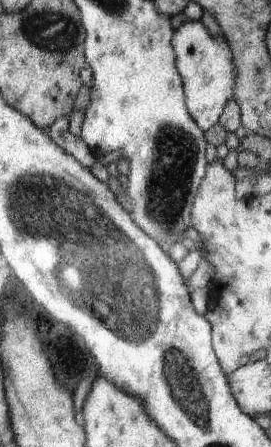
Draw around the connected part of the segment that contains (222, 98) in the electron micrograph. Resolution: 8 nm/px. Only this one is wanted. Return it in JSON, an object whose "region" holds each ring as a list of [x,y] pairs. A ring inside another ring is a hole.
{"region":[[[188,19],[174,30],[172,39],[176,69],[184,88],[186,109],[205,133],[219,123],[223,109],[233,99],[235,88],[232,53],[218,53],[218,36],[222,36],[222,33],[210,33],[201,20]]]}

